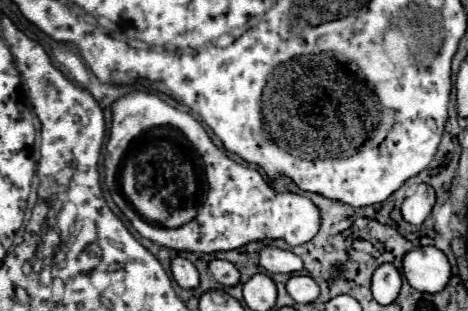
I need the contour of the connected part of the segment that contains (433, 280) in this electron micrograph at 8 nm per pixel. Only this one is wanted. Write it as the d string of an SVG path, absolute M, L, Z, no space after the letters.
M434 246L408 252L402 268L410 286L422 294L442 292L452 274L446 254Z

